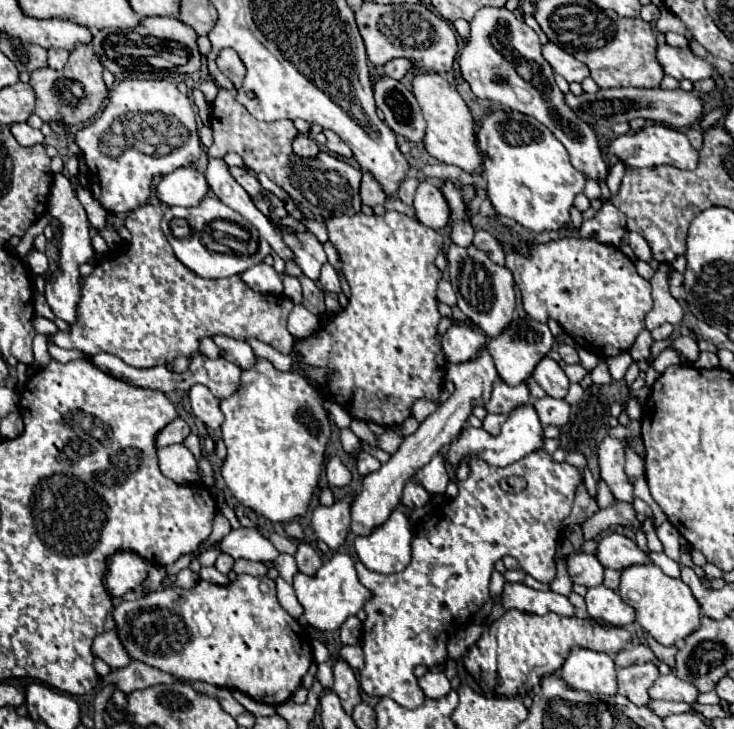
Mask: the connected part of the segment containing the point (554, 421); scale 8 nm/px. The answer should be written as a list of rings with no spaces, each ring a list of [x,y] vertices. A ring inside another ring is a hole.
[[[542,397],[534,401],[534,407],[538,409],[538,415],[542,417],[544,425],[566,425],[570,417],[570,405],[564,399],[554,399],[554,397]]]

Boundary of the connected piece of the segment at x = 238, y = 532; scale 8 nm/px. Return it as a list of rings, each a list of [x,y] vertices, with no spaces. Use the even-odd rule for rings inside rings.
[[[240,527],[240,529],[232,529],[222,541],[222,551],[224,553],[230,553],[234,559],[248,559],[248,561],[274,561],[278,557],[278,549],[270,543],[270,539],[258,531],[258,529],[246,529],[246,527]]]

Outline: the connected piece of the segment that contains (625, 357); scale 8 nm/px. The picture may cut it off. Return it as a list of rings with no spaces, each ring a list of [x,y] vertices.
[[[620,353],[620,355],[616,355],[616,357],[610,357],[610,359],[608,359],[610,375],[612,375],[614,379],[622,379],[624,373],[626,373],[626,369],[628,369],[628,365],[630,365],[632,361],[634,361],[634,359],[630,357],[630,353]]]

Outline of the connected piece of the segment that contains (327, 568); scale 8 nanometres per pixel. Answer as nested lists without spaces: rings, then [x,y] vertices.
[[[336,553],[328,563],[324,563],[318,569],[318,573],[314,577],[306,577],[306,575],[298,573],[294,577],[294,591],[296,591],[300,605],[304,607],[304,615],[300,617],[300,623],[312,625],[320,631],[340,629],[340,625],[348,617],[358,615],[358,611],[364,609],[364,605],[372,599],[370,589],[366,589],[356,575],[352,557],[344,555],[344,553]]]

